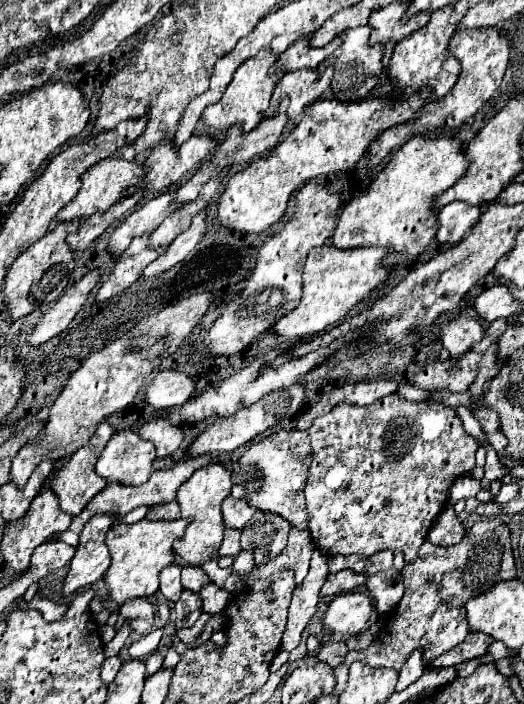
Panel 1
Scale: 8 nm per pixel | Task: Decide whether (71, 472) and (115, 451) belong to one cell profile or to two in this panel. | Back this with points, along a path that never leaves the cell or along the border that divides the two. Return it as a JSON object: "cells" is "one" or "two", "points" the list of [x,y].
{"cells":"two","points":[[109,484],[104,477],[100,477],[96,473],[95,466],[102,451],[104,451],[108,441],[116,431]]}

